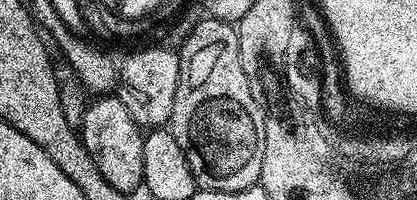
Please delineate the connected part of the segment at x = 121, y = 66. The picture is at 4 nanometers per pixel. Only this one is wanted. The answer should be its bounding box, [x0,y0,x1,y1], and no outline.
[117,44,179,128]

